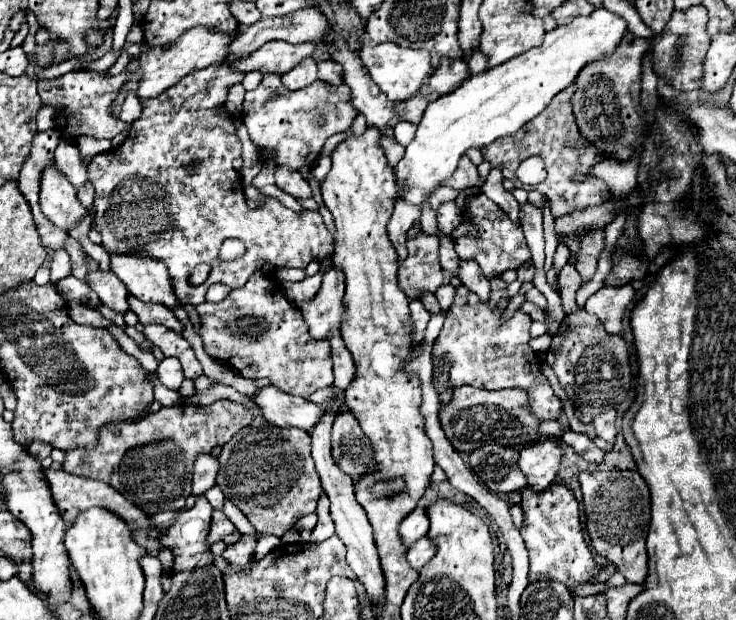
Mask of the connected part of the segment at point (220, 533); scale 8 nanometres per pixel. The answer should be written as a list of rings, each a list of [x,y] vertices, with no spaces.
[[[213,510],[213,516],[211,516],[211,530],[209,530],[209,536],[207,536],[207,544],[213,544],[213,542],[223,540],[223,536],[231,534],[233,530],[235,530],[233,522],[231,522],[221,510]]]

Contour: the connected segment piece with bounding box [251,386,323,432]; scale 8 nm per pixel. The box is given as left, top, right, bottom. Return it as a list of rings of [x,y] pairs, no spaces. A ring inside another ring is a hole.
[[[267,386],[257,390],[251,400],[259,408],[259,414],[275,426],[295,426],[303,430],[311,430],[315,422],[323,416],[323,406],[307,402],[305,398],[283,394],[275,386]]]

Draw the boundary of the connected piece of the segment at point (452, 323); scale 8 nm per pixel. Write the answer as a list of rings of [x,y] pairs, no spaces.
[[[499,276],[491,278],[491,296],[487,302],[479,300],[465,286],[457,286],[455,300],[445,312],[443,330],[433,344],[433,356],[451,358],[453,366],[449,372],[449,382],[453,388],[523,388],[531,394],[531,412],[539,420],[557,420],[557,416],[561,414],[561,400],[553,394],[549,380],[541,374],[537,354],[527,344],[531,340],[529,326],[533,320],[523,310],[517,310],[509,320],[501,320],[507,302],[507,282],[503,282]]]

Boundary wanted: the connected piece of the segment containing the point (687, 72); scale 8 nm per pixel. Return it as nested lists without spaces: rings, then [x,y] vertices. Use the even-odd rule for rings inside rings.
[[[691,6],[689,10],[675,10],[667,26],[663,28],[659,40],[653,44],[653,70],[657,76],[661,76],[669,86],[673,86],[679,92],[697,90],[701,86],[701,74],[703,74],[703,58],[709,50],[711,38],[705,32],[707,24],[707,10],[703,6]],[[679,38],[685,38],[683,44],[679,44]]]

